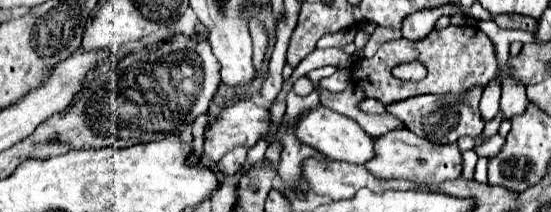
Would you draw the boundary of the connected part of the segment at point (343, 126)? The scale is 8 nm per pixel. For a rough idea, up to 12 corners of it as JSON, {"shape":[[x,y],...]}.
{"shape":[[322,105],[298,119],[296,137],[334,161],[364,165],[374,141]]}

